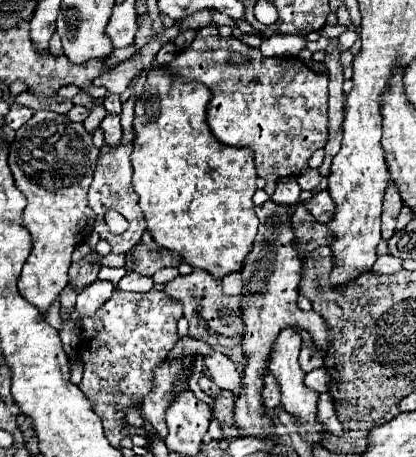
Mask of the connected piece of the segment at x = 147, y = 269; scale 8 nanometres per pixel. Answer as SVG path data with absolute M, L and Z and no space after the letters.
M137 244L137 248L131 250L131 254L135 254L135 272L143 276L153 276L159 268L177 266L181 262L181 258L169 250L159 248L157 252L149 252L149 248L143 244Z

